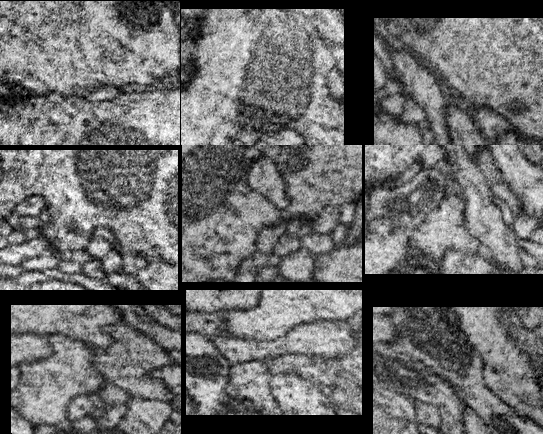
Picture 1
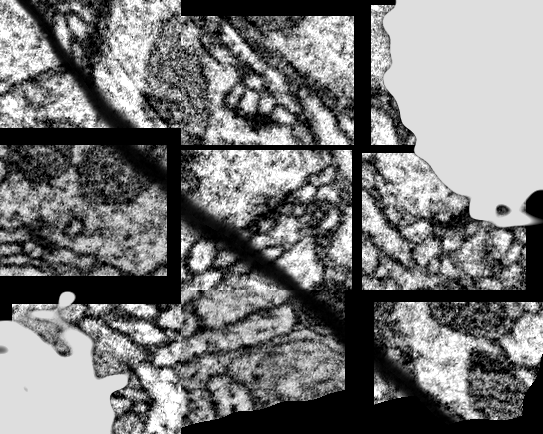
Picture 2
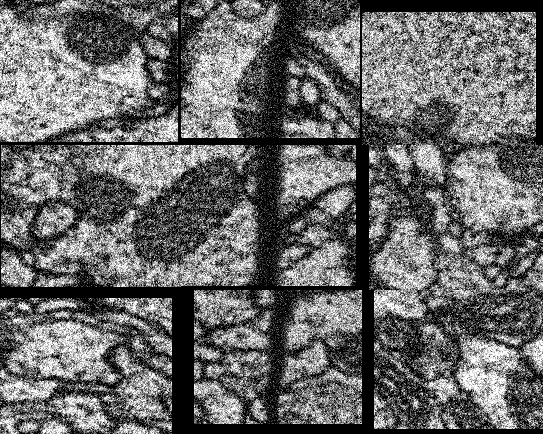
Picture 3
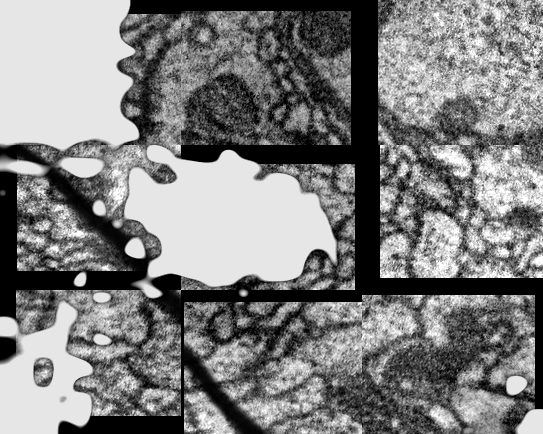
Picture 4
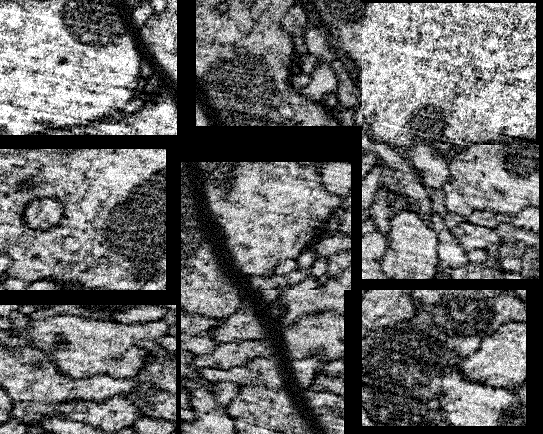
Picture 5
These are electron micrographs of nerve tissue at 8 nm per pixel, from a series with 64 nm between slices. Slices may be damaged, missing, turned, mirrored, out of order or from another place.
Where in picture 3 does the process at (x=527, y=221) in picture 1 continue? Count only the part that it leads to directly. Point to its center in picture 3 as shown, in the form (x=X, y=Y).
(x=486, y=255)

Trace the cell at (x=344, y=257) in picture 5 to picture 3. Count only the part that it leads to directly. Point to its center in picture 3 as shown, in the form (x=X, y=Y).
(x=314, y=235)

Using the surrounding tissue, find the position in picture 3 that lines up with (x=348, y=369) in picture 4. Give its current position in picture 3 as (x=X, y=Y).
(x=348, y=330)

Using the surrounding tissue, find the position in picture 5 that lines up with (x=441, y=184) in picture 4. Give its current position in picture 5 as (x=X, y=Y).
(x=411, y=189)

